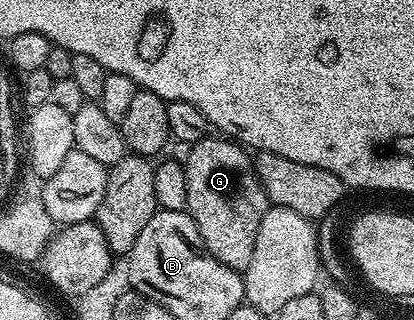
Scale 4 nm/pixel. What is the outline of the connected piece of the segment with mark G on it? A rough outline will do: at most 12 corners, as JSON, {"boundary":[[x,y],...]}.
{"boundary":[[190,145],[185,211],[242,274],[269,207],[244,145]]}

